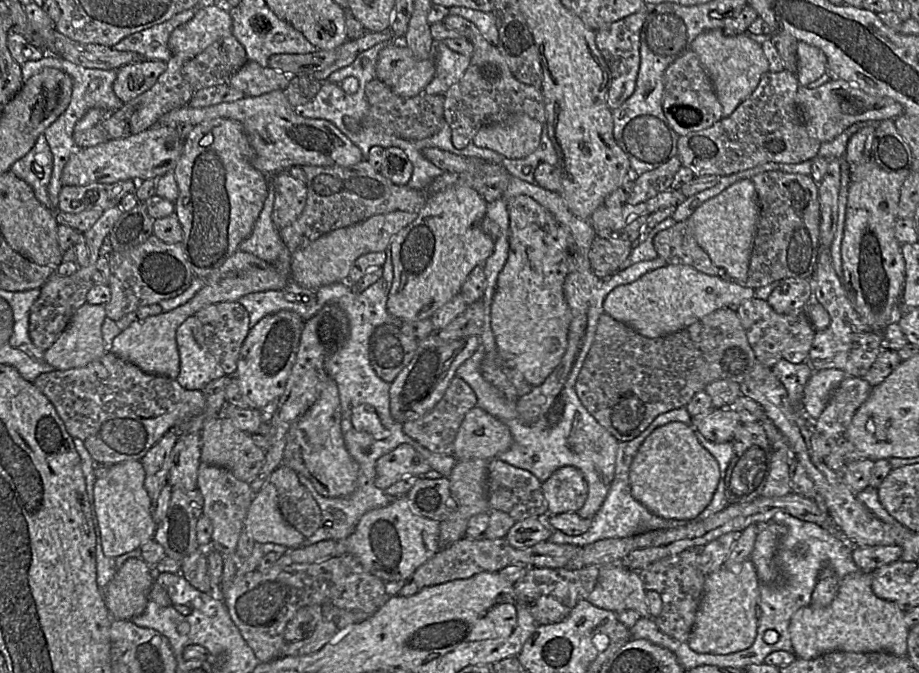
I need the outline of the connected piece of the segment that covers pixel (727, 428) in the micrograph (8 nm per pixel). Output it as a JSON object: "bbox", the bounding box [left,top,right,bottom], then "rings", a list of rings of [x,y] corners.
{"bbox":[693,408,741,443],"rings":[[[728,408],[693,418],[695,428],[709,441],[723,443],[732,441],[736,429],[741,425],[737,414]]]}

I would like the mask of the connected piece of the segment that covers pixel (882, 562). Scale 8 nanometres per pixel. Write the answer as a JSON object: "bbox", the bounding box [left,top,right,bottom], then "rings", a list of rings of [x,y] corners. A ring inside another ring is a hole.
{"bbox":[852,545,902,572],"rings":[[[875,545],[854,547],[852,558],[859,570],[874,572],[877,569],[899,561],[902,555],[899,545]]]}

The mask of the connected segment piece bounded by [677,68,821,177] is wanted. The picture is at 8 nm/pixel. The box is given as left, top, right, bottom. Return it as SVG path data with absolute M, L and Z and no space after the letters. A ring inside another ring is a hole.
M786 68L781 72L765 73L753 93L730 116L723 117L710 128L679 136L677 150L682 166L689 168L696 177L723 177L768 162L800 163L812 160L818 155L821 143L809 135L802 121L795 101L799 86L796 75Z

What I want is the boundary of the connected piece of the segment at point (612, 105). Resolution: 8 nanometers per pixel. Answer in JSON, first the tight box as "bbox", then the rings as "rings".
{"bbox":[595,9,646,110],"rings":[[[646,9],[626,16],[596,31],[595,43],[610,71],[610,87],[607,104],[611,110],[619,108],[635,91],[640,67],[640,32],[646,19]]]}

